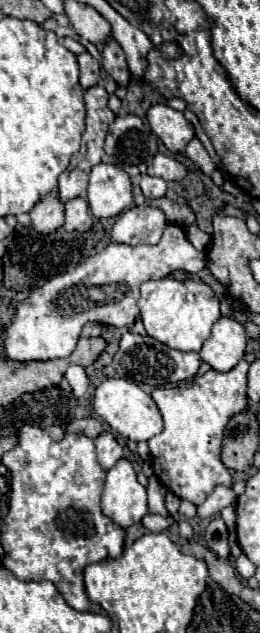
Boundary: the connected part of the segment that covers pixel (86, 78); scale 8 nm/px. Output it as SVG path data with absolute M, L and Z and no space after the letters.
M81 53L77 59L79 59L79 69L81 69L81 87L89 89L97 85L99 73L101 73L99 63L89 53Z

